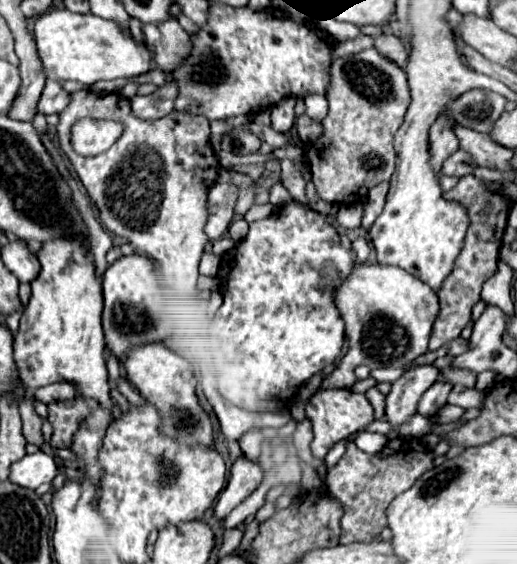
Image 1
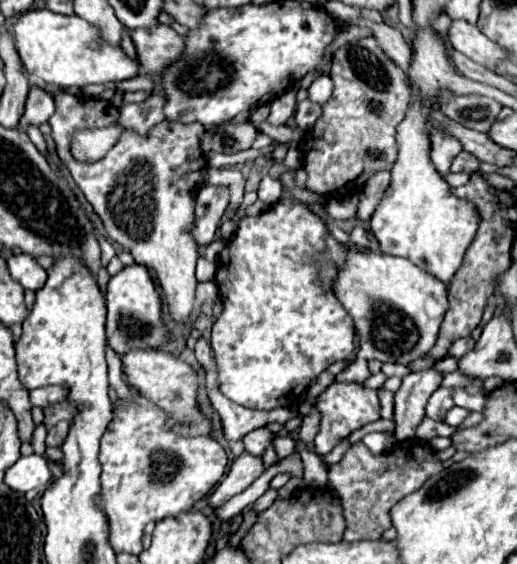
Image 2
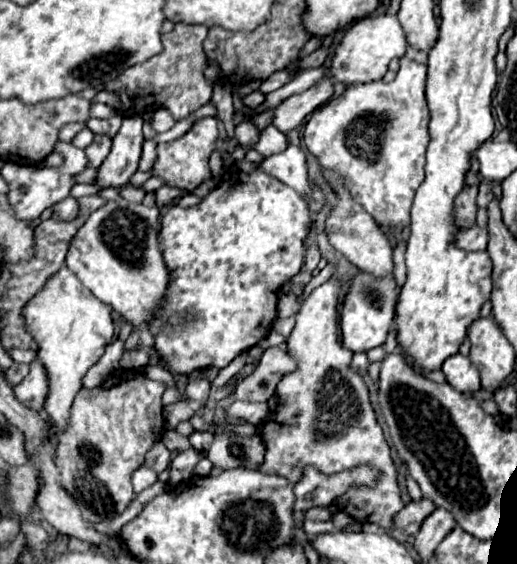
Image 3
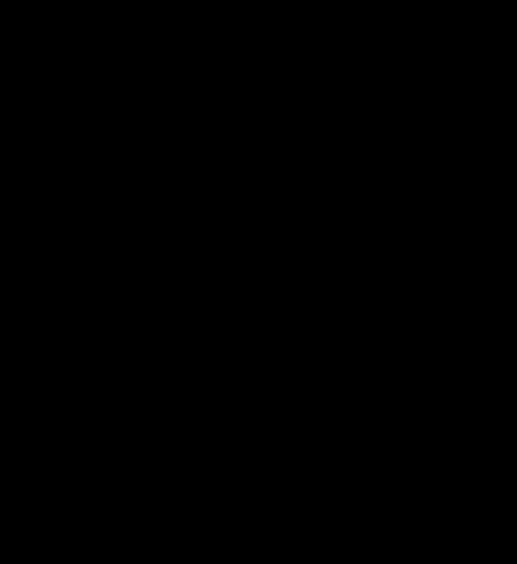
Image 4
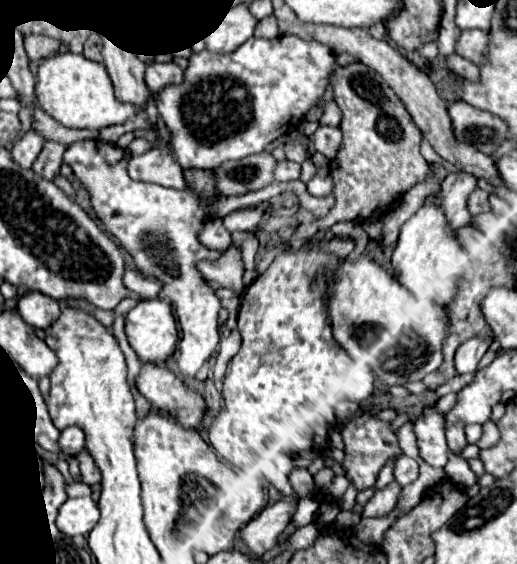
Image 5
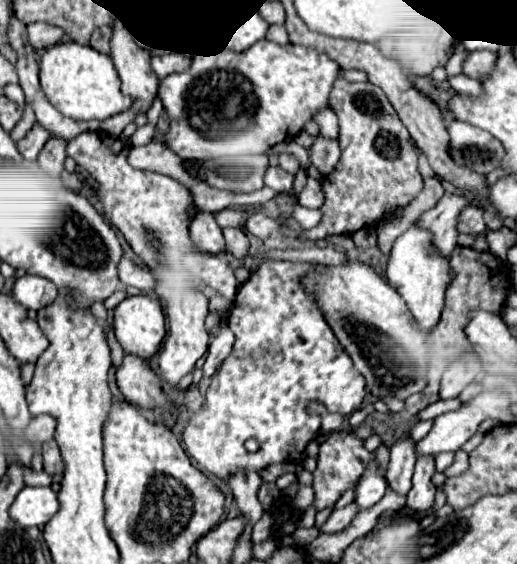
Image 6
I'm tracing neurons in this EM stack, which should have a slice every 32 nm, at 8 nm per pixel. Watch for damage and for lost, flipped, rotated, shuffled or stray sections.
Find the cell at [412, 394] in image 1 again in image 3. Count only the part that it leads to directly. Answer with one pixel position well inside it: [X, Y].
[122, 161]

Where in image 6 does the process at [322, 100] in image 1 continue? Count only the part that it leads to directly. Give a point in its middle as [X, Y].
[329, 125]

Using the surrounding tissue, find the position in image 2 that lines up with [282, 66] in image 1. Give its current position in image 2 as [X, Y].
[290, 53]

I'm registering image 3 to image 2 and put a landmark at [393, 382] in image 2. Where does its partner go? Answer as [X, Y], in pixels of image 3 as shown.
[134, 181]

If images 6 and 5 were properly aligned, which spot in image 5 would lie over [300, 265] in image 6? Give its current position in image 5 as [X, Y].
[305, 260]

